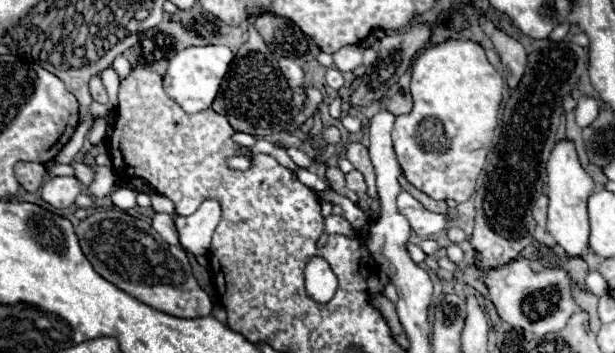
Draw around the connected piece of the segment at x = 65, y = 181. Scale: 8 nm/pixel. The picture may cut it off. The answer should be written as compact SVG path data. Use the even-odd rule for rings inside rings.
M71 175L71 177L51 177L51 179L45 181L45 185L41 189L41 197L57 209L67 209L67 207L73 205L79 191L81 191L81 183L75 175Z

